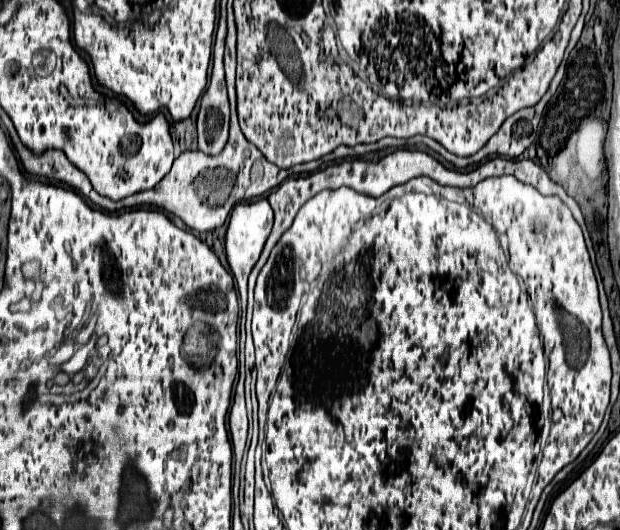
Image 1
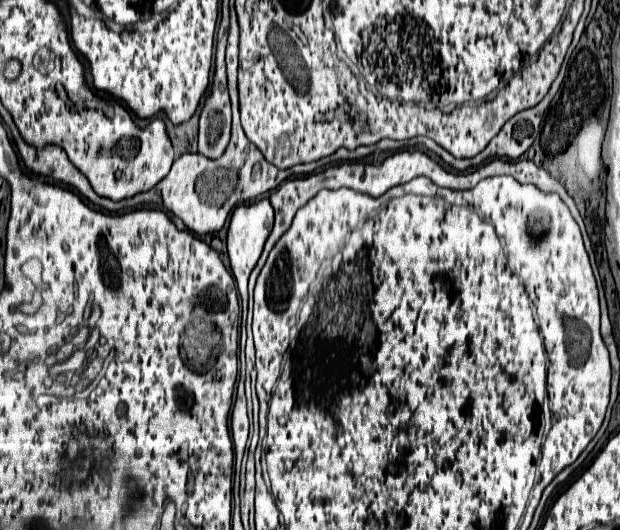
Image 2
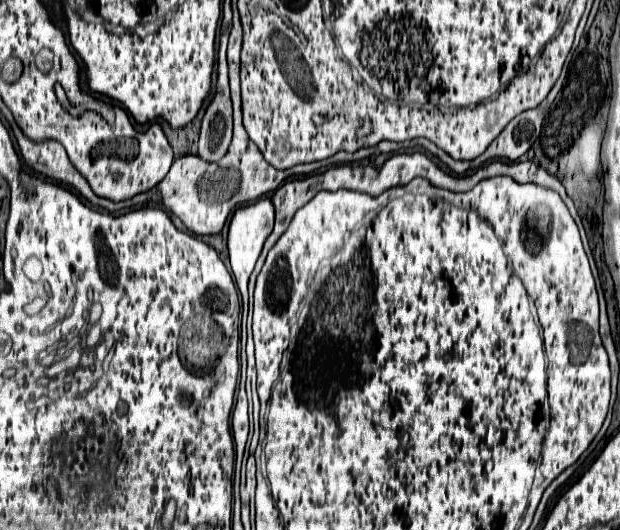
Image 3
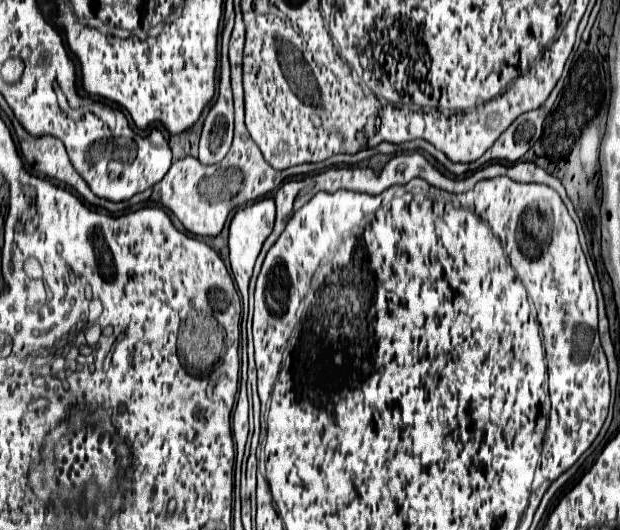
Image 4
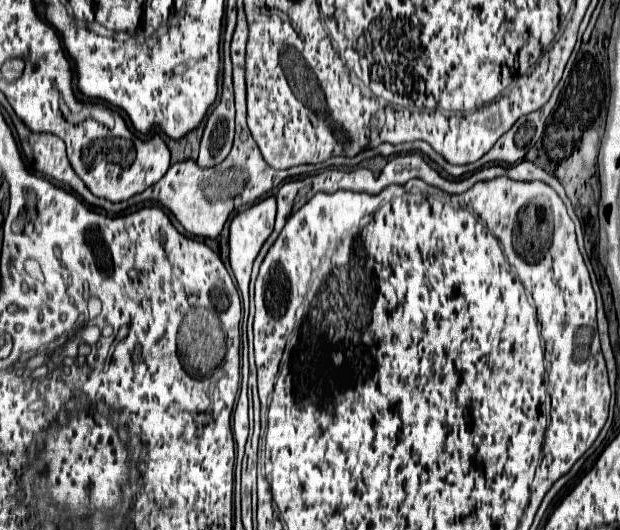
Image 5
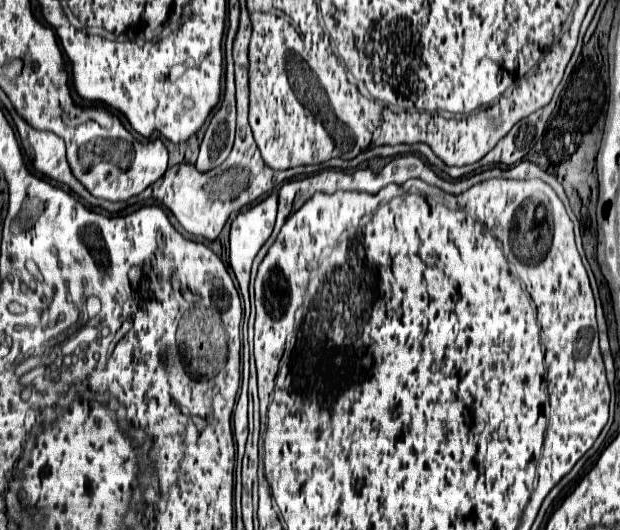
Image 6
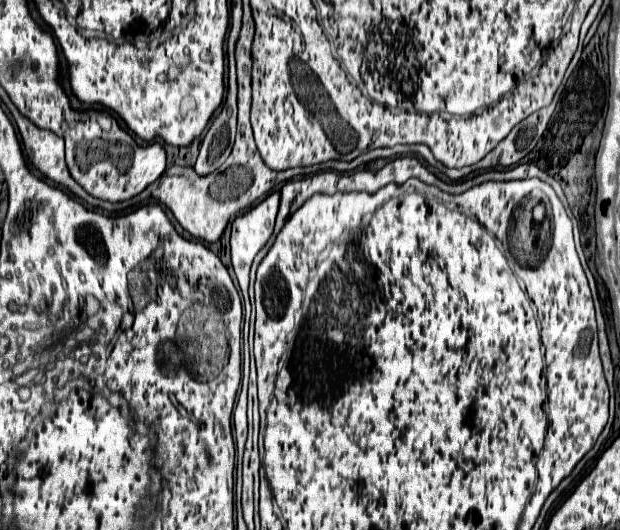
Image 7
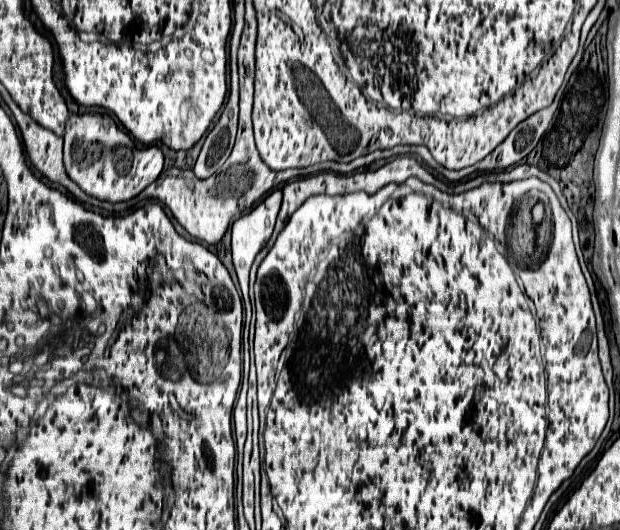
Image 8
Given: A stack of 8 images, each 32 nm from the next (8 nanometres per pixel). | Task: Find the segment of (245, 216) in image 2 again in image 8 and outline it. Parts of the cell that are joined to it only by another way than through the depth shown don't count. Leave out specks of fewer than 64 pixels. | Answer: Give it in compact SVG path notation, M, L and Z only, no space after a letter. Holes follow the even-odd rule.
M274 190L256 208L252 208L232 224L232 256L242 294L248 292L248 272L256 254L272 236L280 204L282 190Z

